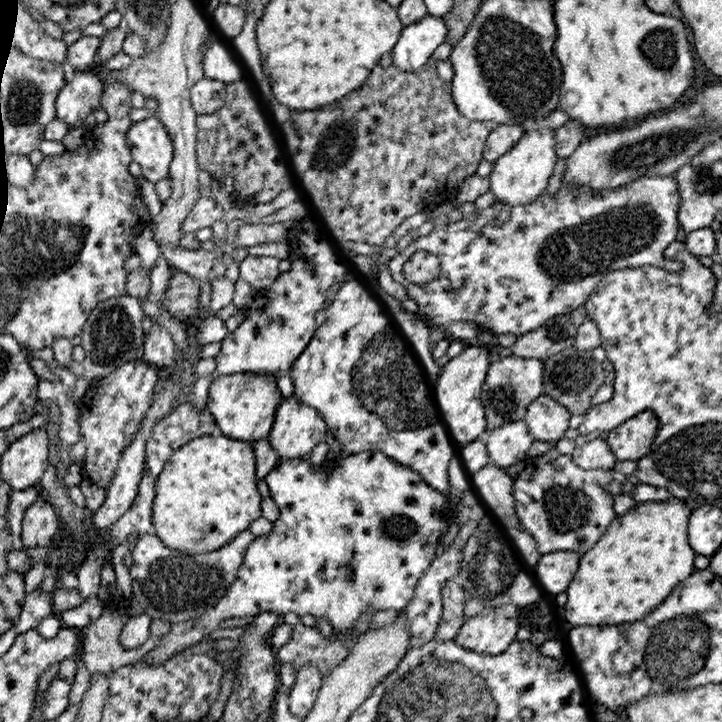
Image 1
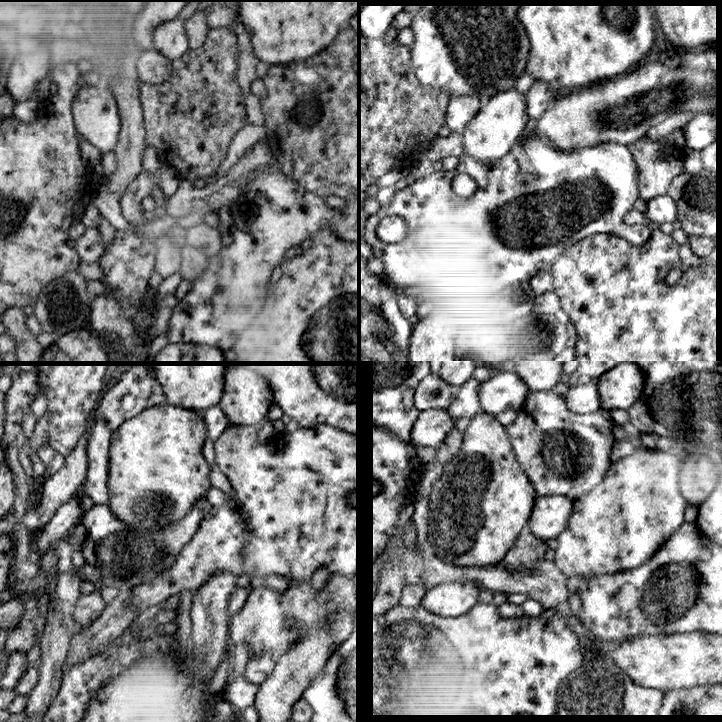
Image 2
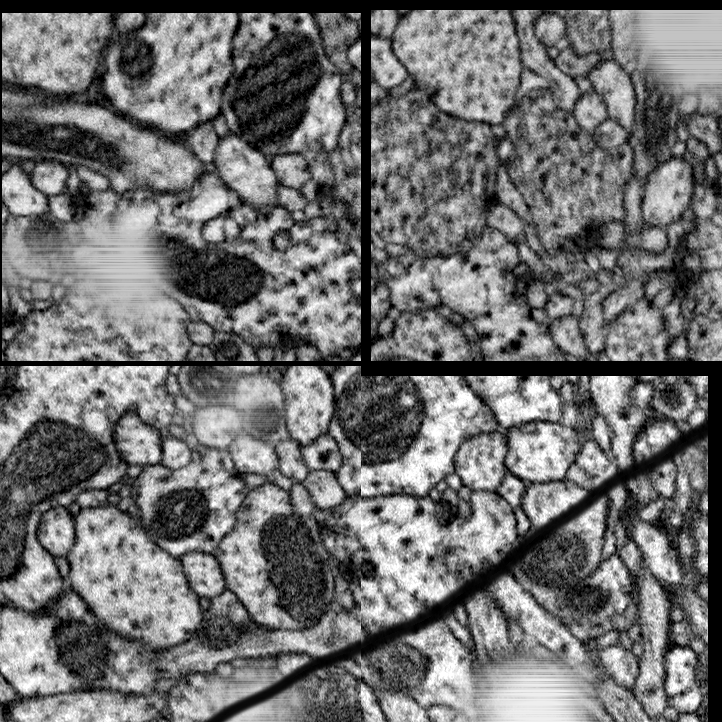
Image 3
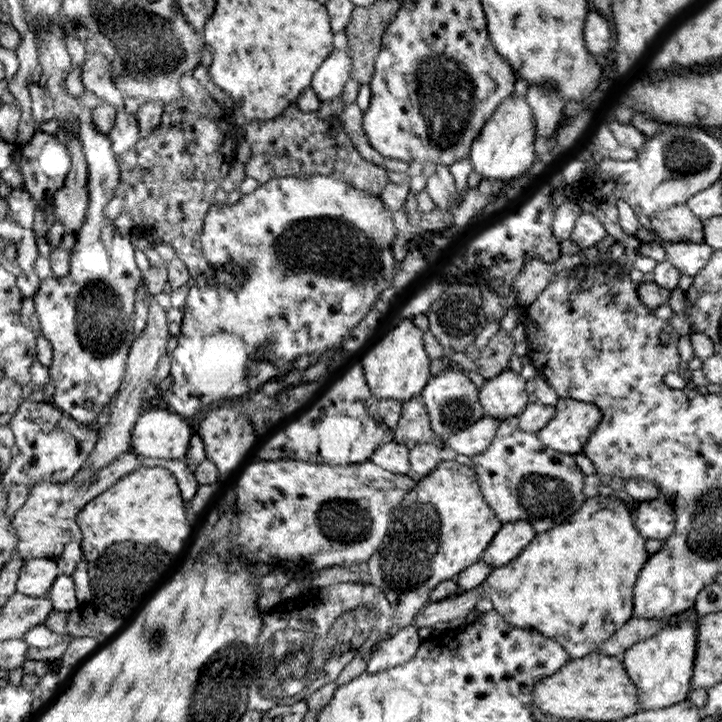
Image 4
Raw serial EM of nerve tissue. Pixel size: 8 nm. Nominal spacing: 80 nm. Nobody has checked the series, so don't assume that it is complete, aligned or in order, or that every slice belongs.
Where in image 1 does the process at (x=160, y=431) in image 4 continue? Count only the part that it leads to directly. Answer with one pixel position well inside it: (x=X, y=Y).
(x=244, y=405)

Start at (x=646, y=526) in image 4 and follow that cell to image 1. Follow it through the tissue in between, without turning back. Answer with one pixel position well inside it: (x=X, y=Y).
(x=710, y=526)

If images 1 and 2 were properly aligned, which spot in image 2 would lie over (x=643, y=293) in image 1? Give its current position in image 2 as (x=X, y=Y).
(x=608, y=259)

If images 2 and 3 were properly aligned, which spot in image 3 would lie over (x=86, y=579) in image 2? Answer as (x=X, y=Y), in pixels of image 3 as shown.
(x=616, y=629)

